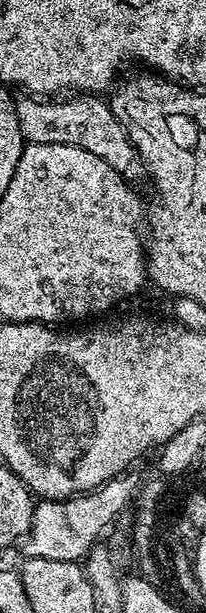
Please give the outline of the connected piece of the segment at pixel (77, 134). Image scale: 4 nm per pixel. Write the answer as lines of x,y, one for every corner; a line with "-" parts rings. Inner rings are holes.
25,95
22,98
17,101
17,114
19,115
21,134
28,144
67,143
67,147
83,147
83,151
91,151
91,155
99,155
99,159
103,159
103,163
110,165
120,177
130,183
137,183
140,177
146,176
145,165
137,153
137,148
131,143
123,123
119,123
119,119
113,114
108,100
100,101
102,98
97,95
73,95
70,96
70,101
38,99
33,95

